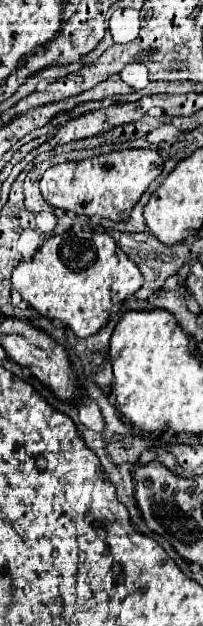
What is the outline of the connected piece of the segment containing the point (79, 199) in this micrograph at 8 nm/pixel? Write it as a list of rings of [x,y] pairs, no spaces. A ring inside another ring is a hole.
[[[118,150],[102,156],[94,156],[80,162],[62,162],[52,168],[48,168],[40,180],[40,190],[44,200],[52,208],[60,208],[64,212],[74,212],[76,216],[88,216],[88,218],[108,218],[114,222],[122,222],[130,218],[132,208],[138,204],[140,196],[146,192],[146,188],[162,174],[162,156],[156,150]]]

